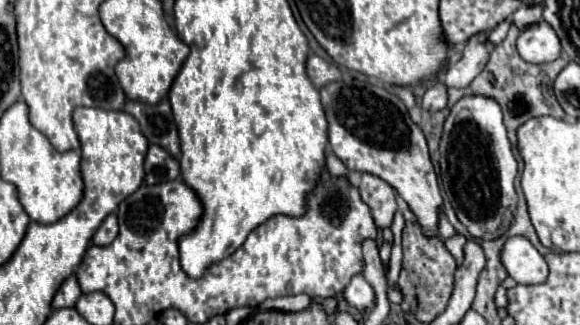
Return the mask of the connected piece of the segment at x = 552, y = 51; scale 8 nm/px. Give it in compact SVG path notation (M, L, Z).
M542 21L536 27L520 33L518 53L524 61L532 65L542 65L542 63L556 61L562 53L562 47L556 31L552 31L552 27Z

